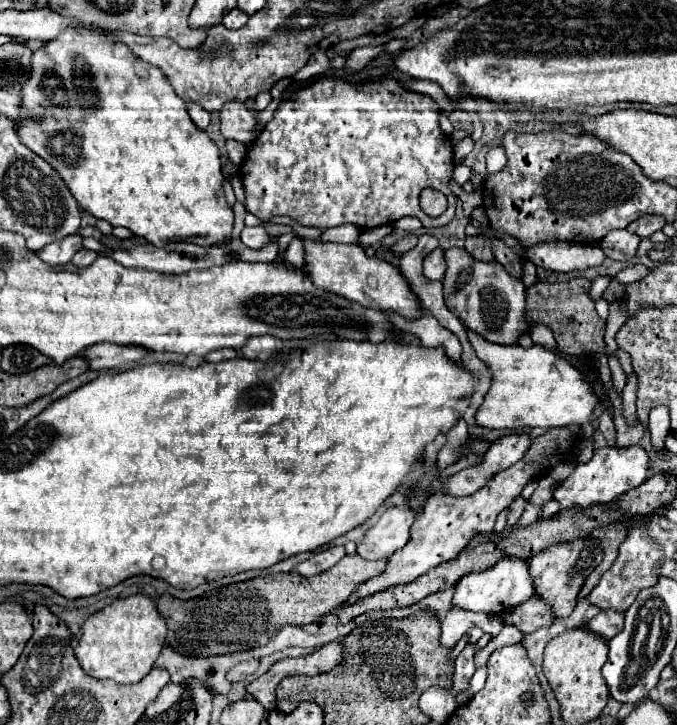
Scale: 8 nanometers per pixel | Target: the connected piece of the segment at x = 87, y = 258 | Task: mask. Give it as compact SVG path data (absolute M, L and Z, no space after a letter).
M80 249L80 251L72 257L72 263L74 263L76 267L88 267L94 259L96 259L96 253L88 253L86 249Z

